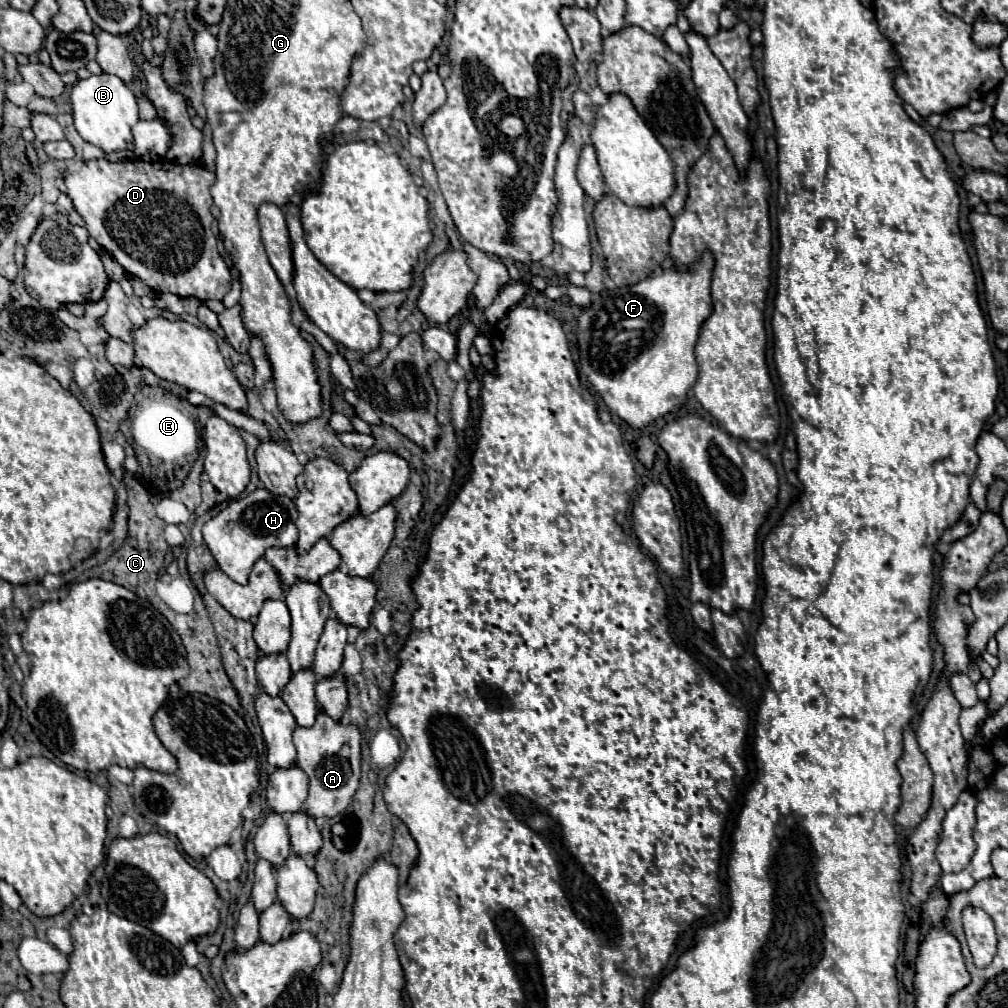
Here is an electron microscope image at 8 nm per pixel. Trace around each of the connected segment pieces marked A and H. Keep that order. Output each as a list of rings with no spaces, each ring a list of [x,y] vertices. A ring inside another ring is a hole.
[[[318,711],[316,723],[312,727],[296,727],[294,729],[294,745],[298,749],[298,765],[306,769],[310,777],[310,789],[306,799],[306,813],[314,819],[318,817],[336,817],[342,813],[352,795],[358,789],[360,781],[360,729],[356,725],[344,725],[332,719],[326,711]],[[348,743],[350,751],[342,751],[342,745]]]
[[[254,489],[252,493],[248,493],[242,499],[234,499],[228,503],[228,507],[218,513],[216,517],[212,517],[204,527],[202,527],[202,535],[204,541],[210,549],[210,553],[214,555],[218,567],[236,583],[246,583],[248,575],[252,571],[252,565],[264,555],[264,551],[268,547],[292,547],[298,541],[298,527],[296,521],[298,519],[298,509],[296,509],[296,501],[286,497],[286,495],[274,495],[268,489]]]

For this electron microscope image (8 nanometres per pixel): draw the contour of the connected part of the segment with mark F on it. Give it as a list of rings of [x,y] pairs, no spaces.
[[[704,253],[702,261],[694,265],[694,271],[662,271],[636,285],[604,289],[594,295],[592,305],[578,317],[578,347],[580,367],[604,403],[620,419],[632,427],[646,427],[650,421],[674,411],[684,399],[686,391],[694,385],[698,365],[694,359],[694,345],[702,321],[712,313],[710,305],[710,273],[714,259]]]

